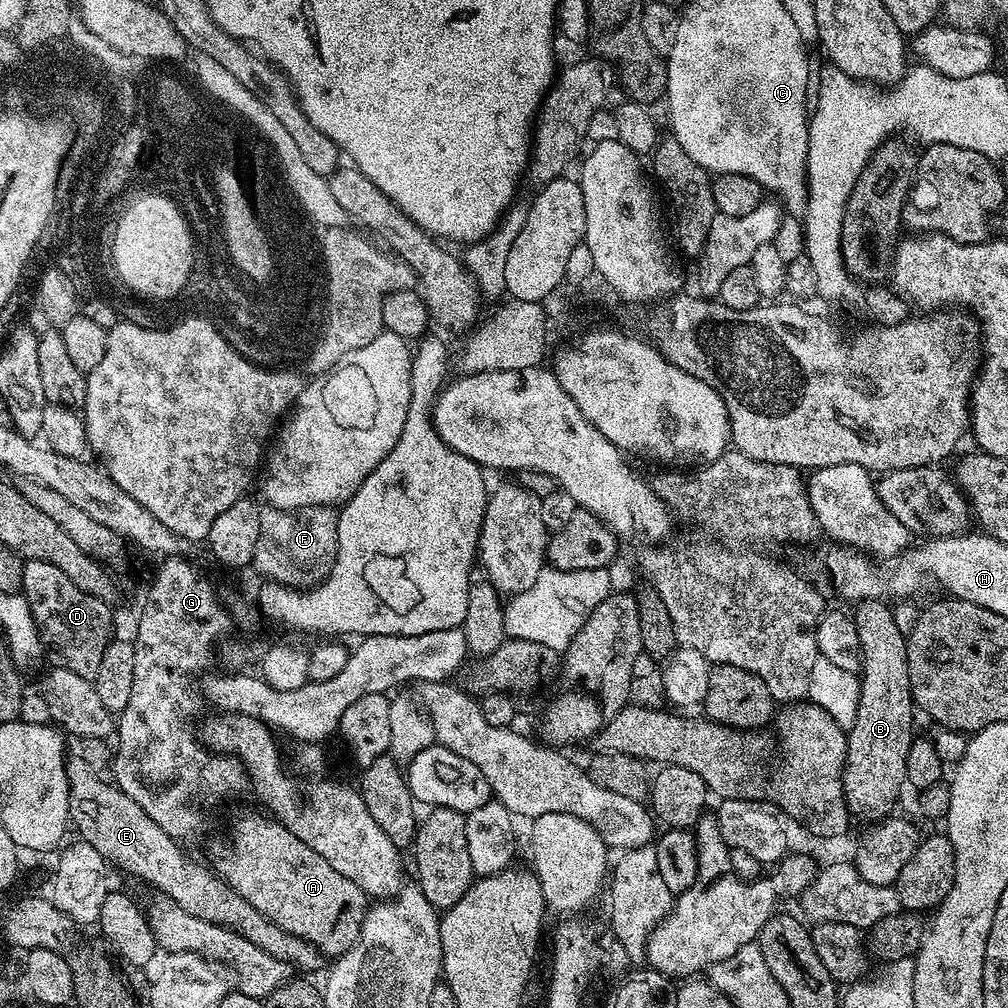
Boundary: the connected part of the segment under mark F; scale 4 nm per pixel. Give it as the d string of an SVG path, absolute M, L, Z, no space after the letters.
M265 507L260 513L258 546L254 546L251 567L268 582L283 584L289 590L307 590L323 584L336 561L338 550L338 515L335 507L313 508Z

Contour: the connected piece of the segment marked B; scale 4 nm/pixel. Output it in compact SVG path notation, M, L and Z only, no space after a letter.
M883 599L862 600L855 605L854 619L857 626L859 655L861 658L858 679L860 681L860 693L858 694L858 706L854 714L852 727L847 729L848 749L846 750L846 762L844 763L844 796L848 800L848 810L853 817L867 822L879 822L893 811L896 799L900 791L906 788L907 754L914 739L912 732L912 712L914 713L914 701L912 687L910 686L910 670L906 658L906 635L898 628L895 622L895 614L891 607L886 606Z

